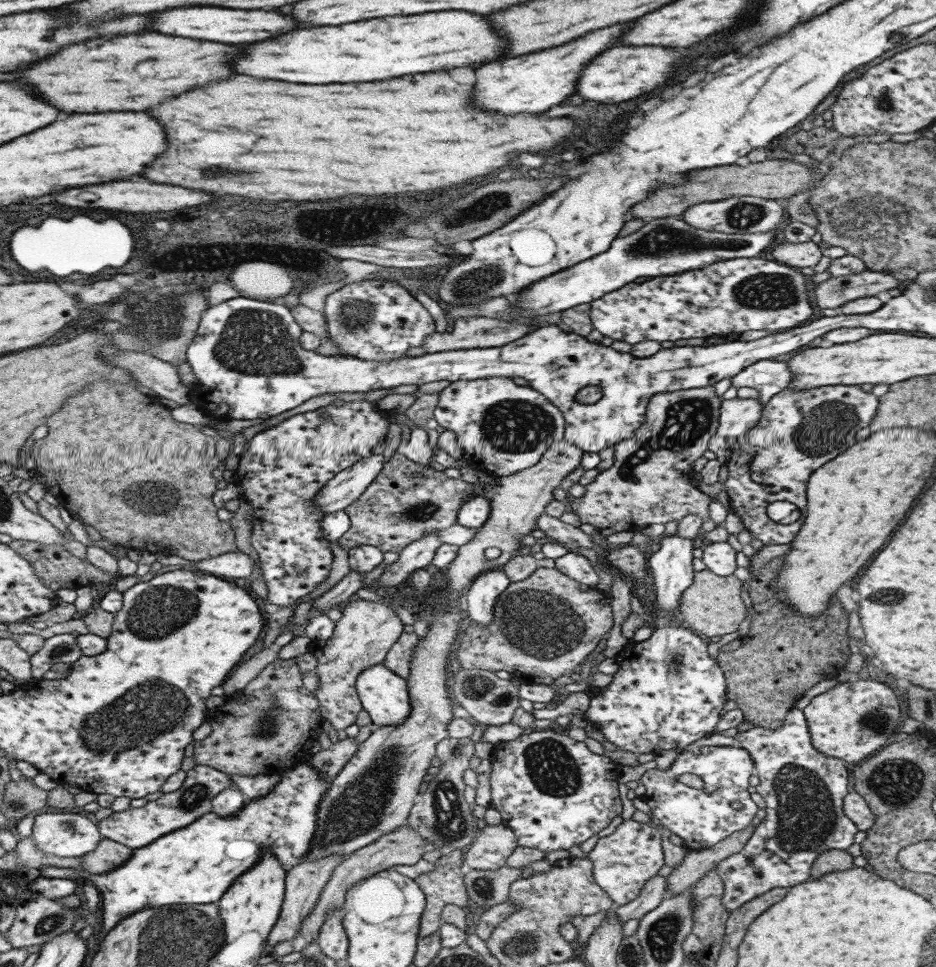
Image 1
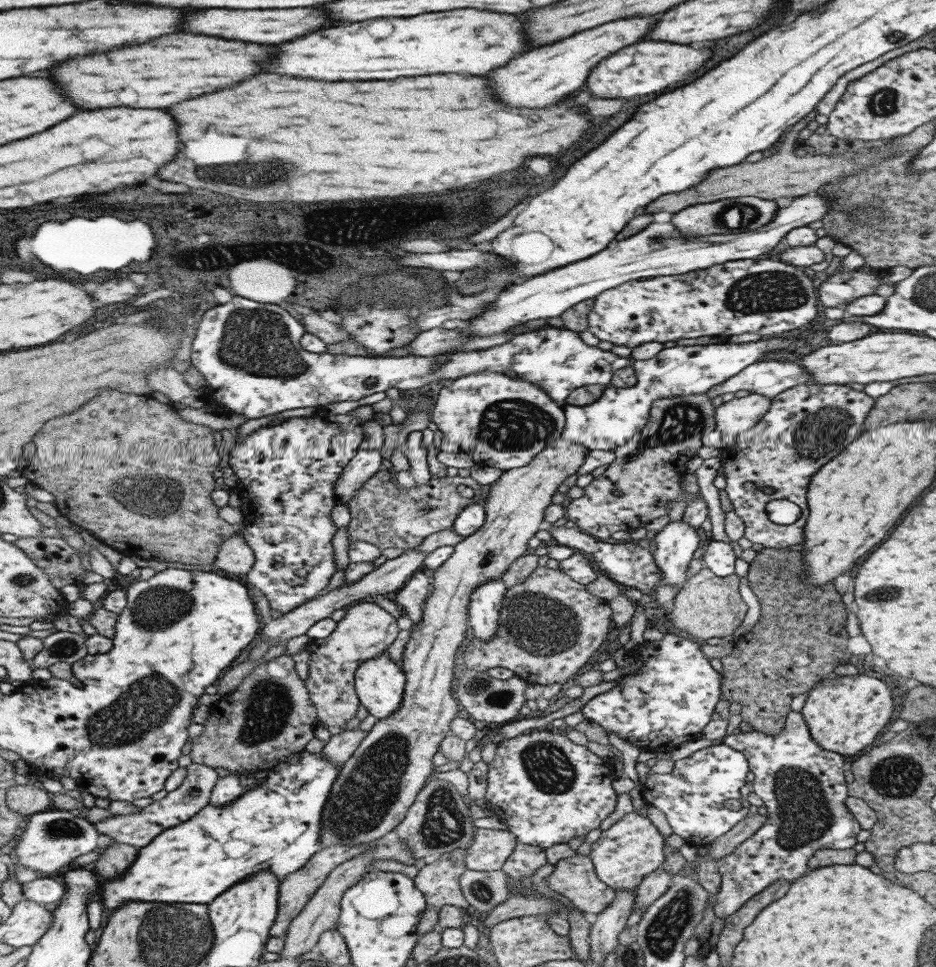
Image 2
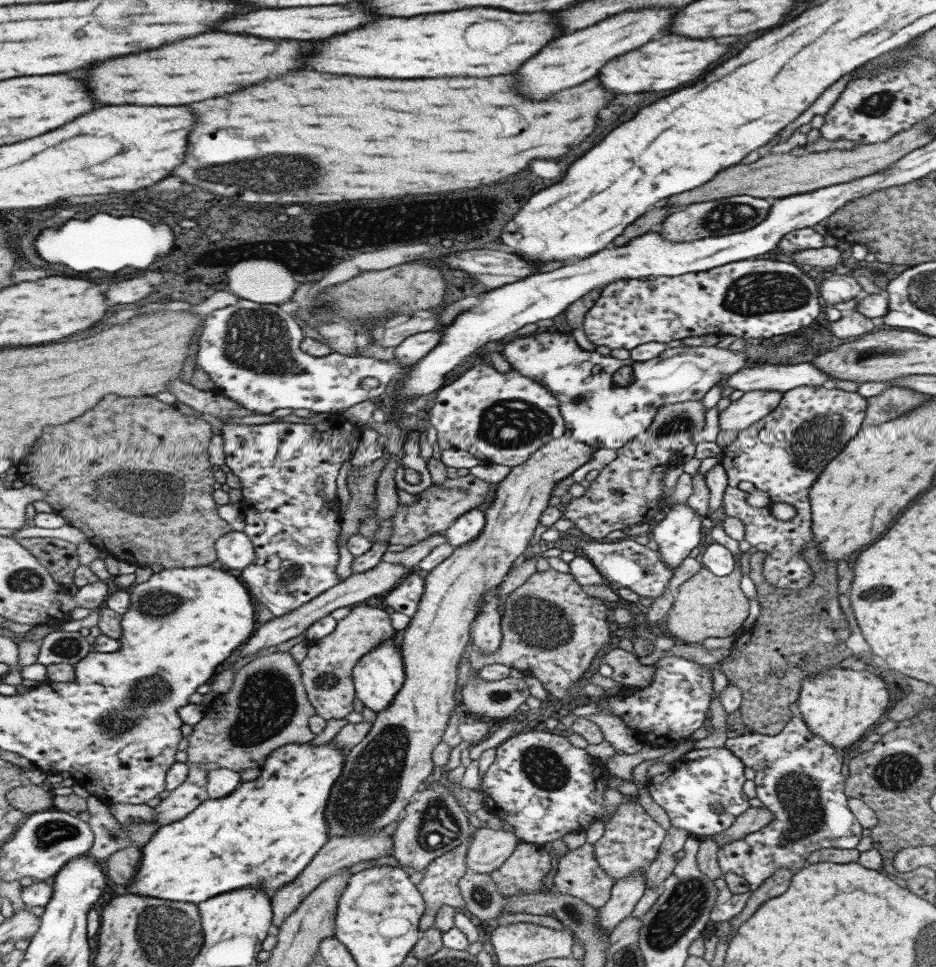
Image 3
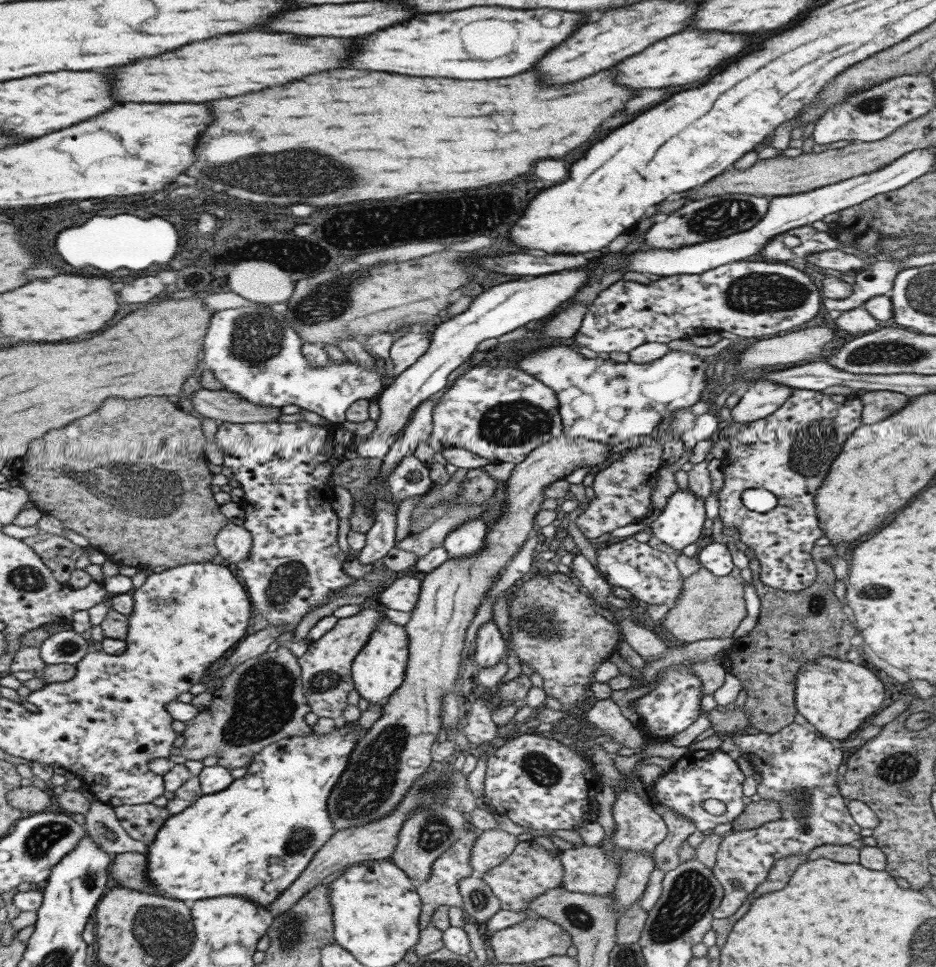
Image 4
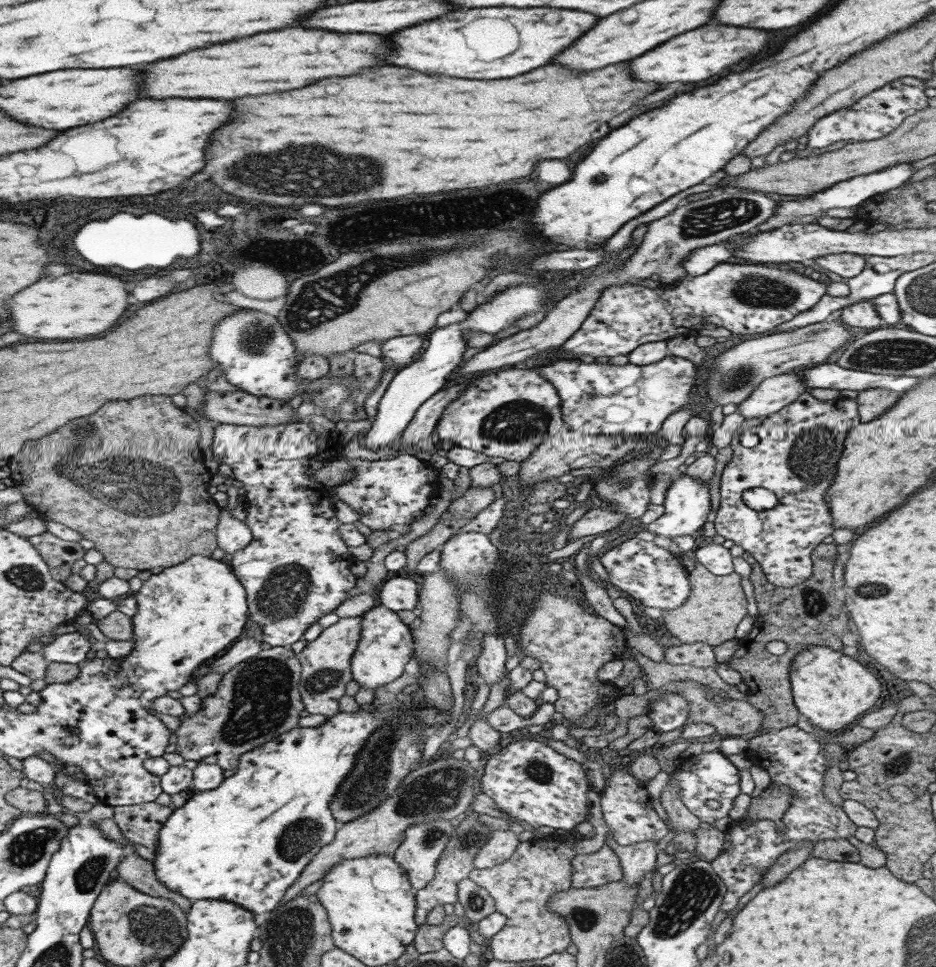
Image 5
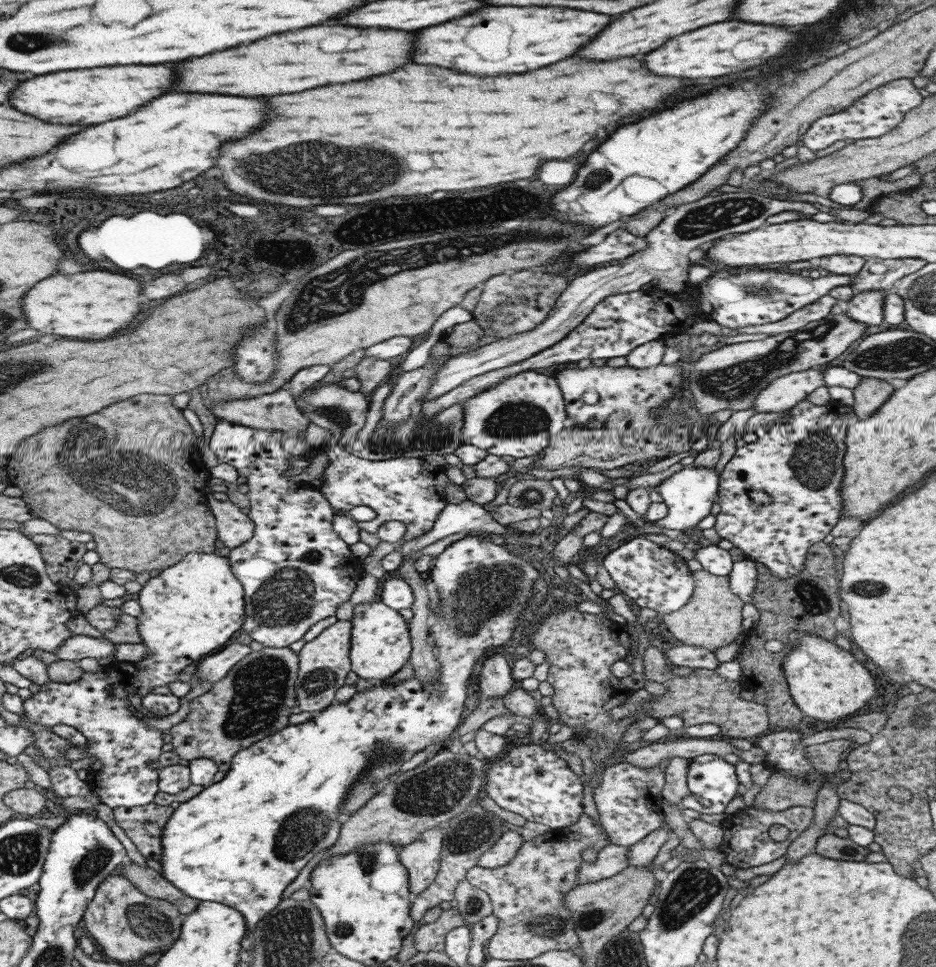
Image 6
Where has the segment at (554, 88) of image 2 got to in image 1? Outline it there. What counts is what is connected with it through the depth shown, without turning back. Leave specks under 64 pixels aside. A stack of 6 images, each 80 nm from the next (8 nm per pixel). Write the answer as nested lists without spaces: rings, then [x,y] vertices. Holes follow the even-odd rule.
[[[613,24],[611,28],[601,28],[599,32],[591,32],[579,40],[571,40],[571,44],[563,44],[559,48],[549,48],[547,52],[531,52],[529,56],[515,56],[501,62],[489,62],[475,70],[475,92],[473,98],[481,110],[497,112],[497,114],[537,114],[545,112],[551,106],[565,100],[575,86],[575,80],[595,54],[615,46],[615,38],[623,32],[627,24]]]

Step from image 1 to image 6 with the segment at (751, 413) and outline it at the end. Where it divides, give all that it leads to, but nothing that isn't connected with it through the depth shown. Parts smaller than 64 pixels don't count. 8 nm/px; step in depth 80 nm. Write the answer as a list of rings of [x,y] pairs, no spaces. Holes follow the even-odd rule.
[[[811,368],[780,376],[760,390],[752,408],[757,412],[781,412],[804,400],[815,388],[823,386],[822,368]]]

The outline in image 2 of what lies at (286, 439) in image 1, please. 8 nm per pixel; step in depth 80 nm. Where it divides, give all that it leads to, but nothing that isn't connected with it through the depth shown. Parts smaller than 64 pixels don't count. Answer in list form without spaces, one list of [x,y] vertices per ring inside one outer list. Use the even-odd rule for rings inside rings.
[[[321,410],[310,417],[290,417],[274,426],[259,427],[240,438],[235,429],[235,444],[228,450],[228,465],[235,473],[235,489],[240,497],[239,506],[244,516],[244,541],[255,562],[245,574],[248,588],[256,588],[265,596],[269,609],[280,613],[298,608],[328,584],[335,571],[332,536],[336,526],[330,517],[334,507],[334,484],[339,473],[355,456],[362,439],[362,424],[351,413],[333,414]]]

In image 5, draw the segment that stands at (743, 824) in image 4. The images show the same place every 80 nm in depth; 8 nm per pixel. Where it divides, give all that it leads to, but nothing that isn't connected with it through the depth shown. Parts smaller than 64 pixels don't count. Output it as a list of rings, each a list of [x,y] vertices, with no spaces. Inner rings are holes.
[[[785,785],[768,786],[750,800],[746,813],[740,818],[741,824],[753,824],[754,820],[779,820],[782,812],[791,804],[793,790]]]

